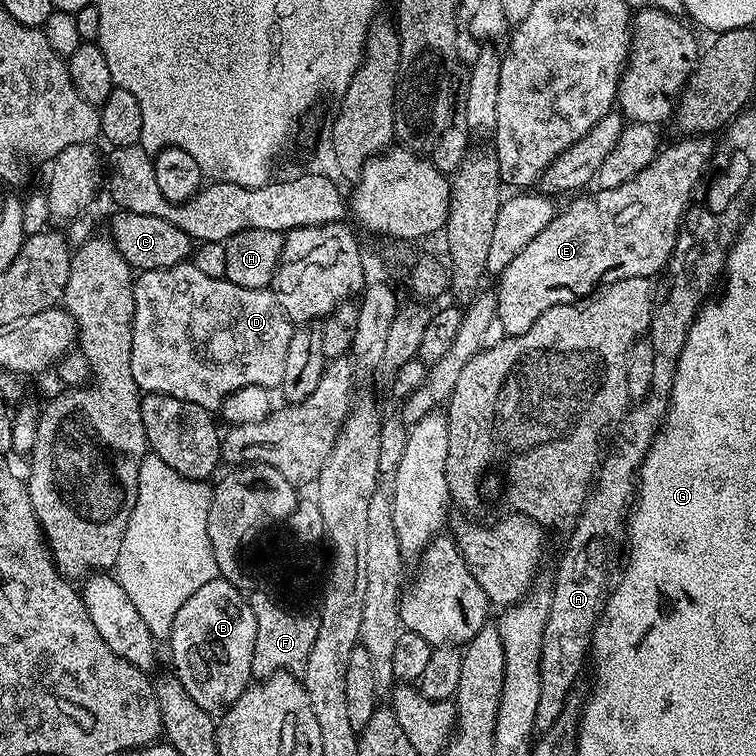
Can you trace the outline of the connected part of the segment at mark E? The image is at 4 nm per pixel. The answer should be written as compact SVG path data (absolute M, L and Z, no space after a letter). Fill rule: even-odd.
M707 135L681 139L657 152L656 161L646 166L646 170L634 174L630 182L622 182L622 186L614 186L614 190L592 190L577 195L573 199L577 200L565 212L564 209L559 211L550 226L542 230L542 234L538 234L538 238L534 238L534 242L514 258L514 262L506 265L498 276L500 285L494 288L496 315L502 322L505 337L526 333L538 318L542 318L542 314L546 314L546 310L554 306L583 302L622 278L656 278L667 269L668 259L680 237L684 213L688 211L698 185L705 179L714 151L713 141Z

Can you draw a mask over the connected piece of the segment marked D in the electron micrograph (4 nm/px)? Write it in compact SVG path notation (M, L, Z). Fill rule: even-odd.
M185 262L178 266L170 266L162 270L150 270L139 273L134 280L134 326L132 327L132 349L130 350L130 370L134 373L134 382L141 393L170 394L170 398L182 398L182 402L194 402L194 406L202 406L209 410L220 410L224 400L243 387L258 386L267 390L279 389L286 367L287 351L290 349L290 338L294 325L282 310L275 291L268 288L243 288L234 286L229 280L209 278L202 274L196 265Z

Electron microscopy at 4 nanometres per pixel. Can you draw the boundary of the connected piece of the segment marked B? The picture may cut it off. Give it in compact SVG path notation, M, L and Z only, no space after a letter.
M217 578L206 582L202 590L182 602L170 637L174 675L190 690L190 698L202 710L223 714L249 688L253 679L255 633L254 614L245 593L229 580Z

